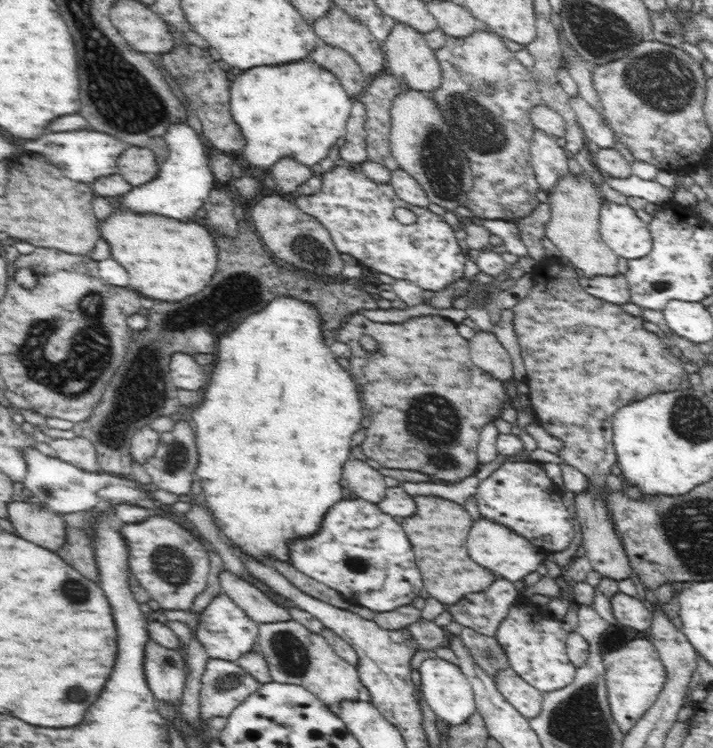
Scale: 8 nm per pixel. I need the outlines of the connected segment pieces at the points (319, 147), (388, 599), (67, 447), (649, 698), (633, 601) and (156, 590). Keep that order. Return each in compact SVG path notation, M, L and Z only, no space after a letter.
M309 58L300 62L281 65L258 65L243 70L235 76L230 88L229 112L230 118L242 129L246 144L241 152L243 158L252 168L268 171L272 165L284 157L292 157L298 162L312 166L328 156L328 149L336 144L338 138L345 136L347 120L352 110L354 100L346 93L336 75L326 71L326 68L314 63Z
M343 498L333 507L329 507L317 534L291 540L289 562L296 570L339 592L344 599L354 600L359 606L366 606L375 613L390 612L395 608L411 604L412 600L422 592L423 578L415 561L415 552L397 519L382 512L377 504L367 500Z
M76 437L73 440L53 439L50 446L56 450L56 458L68 462L86 472L100 469L95 446L85 438Z
M644 638L632 639L616 650L603 652L601 657L606 669L607 695L613 719L622 732L630 732L656 702L666 683L666 667L657 648Z
M620 591L609 598L609 601L620 626L648 632L653 618L638 597L632 597Z
M150 515L143 521L138 522L138 524L124 524L119 532L127 543L127 549L129 550L129 570L139 584L148 591L150 598L160 604L162 611L188 611L194 602L194 598L206 590L210 560L204 544L188 530L185 530L183 526L176 524L170 517L164 517L163 515Z

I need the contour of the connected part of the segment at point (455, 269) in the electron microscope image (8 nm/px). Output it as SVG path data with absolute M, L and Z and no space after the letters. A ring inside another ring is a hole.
M353 163L351 167L335 165L321 176L322 192L312 196L296 196L294 204L305 212L317 218L328 230L338 252L350 255L354 260L382 274L388 274L398 280L415 282L424 290L435 293L444 290L448 284L463 276L467 256L458 245L454 236L455 229L443 220L443 215L436 215L428 207L414 207L395 196L390 183L378 184L362 171L361 163ZM395 208L408 208L416 214L416 222L402 224L394 217Z

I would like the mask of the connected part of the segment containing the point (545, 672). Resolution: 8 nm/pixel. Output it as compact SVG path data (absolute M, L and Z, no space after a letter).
M514 602L494 636L506 653L511 669L534 688L546 693L572 684L578 672L567 655L567 634L562 621L558 621L551 611L544 611L531 602Z

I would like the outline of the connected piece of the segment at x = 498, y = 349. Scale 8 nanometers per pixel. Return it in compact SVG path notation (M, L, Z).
M475 332L469 340L473 363L502 382L513 378L513 362L506 347L490 332Z

